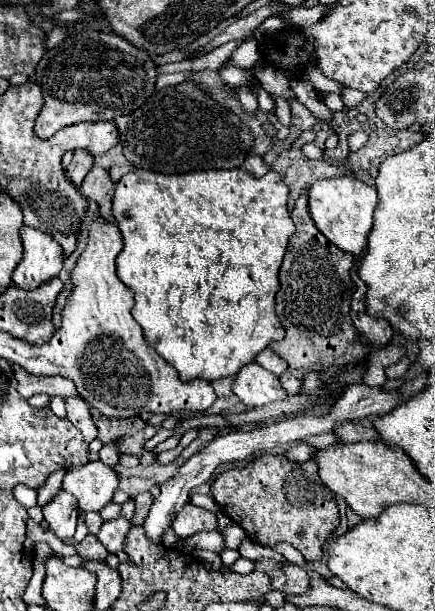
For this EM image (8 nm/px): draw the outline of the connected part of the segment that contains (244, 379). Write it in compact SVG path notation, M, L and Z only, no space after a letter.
M255 362L239 370L233 382L233 392L241 398L243 404L251 408L287 398L287 392L281 388L279 378Z

